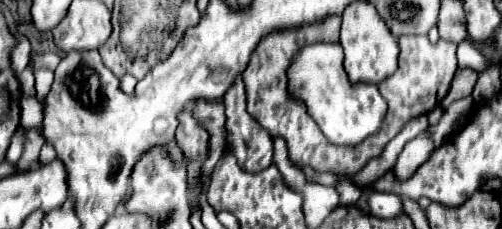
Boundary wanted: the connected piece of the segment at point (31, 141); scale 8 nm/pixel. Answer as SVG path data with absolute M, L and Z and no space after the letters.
M23 128L25 130L25 142L23 142L23 156L17 162L19 170L29 170L37 158L39 158L39 150L43 146L43 138L39 134L39 128Z

